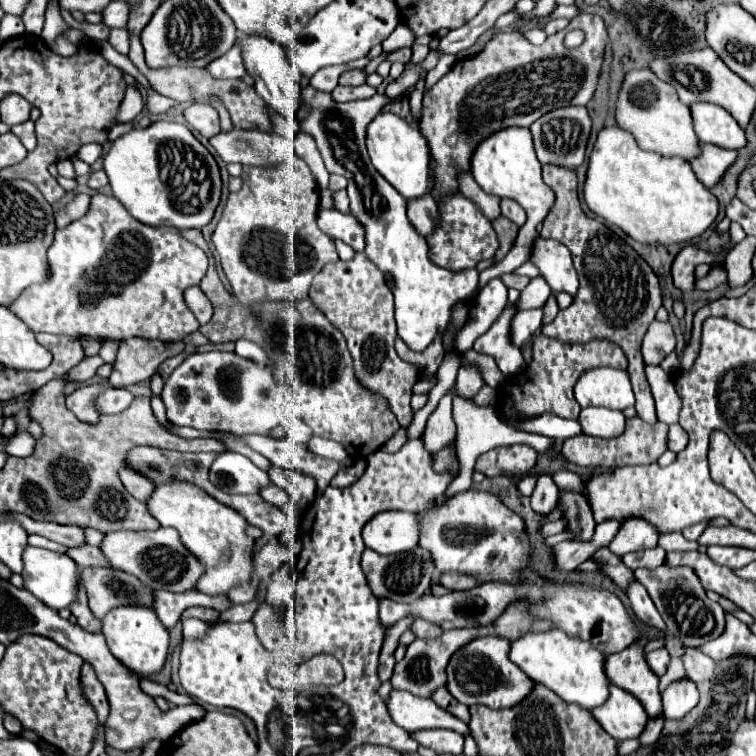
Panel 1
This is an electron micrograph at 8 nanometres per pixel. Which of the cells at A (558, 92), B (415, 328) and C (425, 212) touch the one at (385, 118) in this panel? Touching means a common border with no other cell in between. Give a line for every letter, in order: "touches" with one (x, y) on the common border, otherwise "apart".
A: touches (424, 137)
B: touches (372, 162)
C: touches (417, 196)

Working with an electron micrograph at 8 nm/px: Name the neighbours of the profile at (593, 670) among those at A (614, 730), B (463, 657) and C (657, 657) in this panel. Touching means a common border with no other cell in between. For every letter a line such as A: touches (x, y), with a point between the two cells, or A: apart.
A: touches (605, 701)
B: touches (516, 664)
C: apart

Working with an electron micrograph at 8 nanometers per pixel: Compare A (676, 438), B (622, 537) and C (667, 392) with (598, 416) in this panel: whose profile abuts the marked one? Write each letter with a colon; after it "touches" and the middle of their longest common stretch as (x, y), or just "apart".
A: apart
B: apart
C: apart

